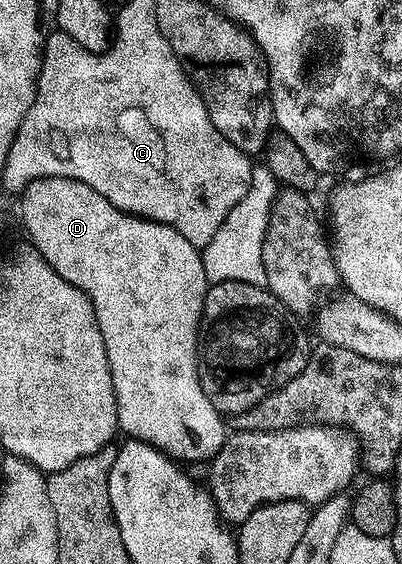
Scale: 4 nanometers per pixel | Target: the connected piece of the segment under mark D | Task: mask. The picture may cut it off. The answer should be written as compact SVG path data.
M68 177L33 179L20 193L20 199L22 199L22 223L26 226L31 241L34 242L31 243L33 250L39 251L44 257L44 261L48 261L48 265L52 265L52 269L56 269L56 273L60 273L60 277L64 277L64 281L76 285L76 289L83 291L92 301L92 309L96 313L96 321L100 325L100 337L104 337L108 365L112 369L112 385L116 393L119 428L123 432L127 431L130 434L127 436L131 440L150 443L175 461L185 461L190 464L198 463L201 459L203 461L213 459L215 453L226 444L226 438L224 430L222 431L223 416L215 412L212 401L208 401L198 380L198 326L202 320L204 297L208 286L199 248L193 247L187 239L180 237L180 233L176 229L163 223L157 223L155 219L142 219L138 215L128 215L116 205L112 205L112 201L100 197L100 193L96 193L96 189Z

